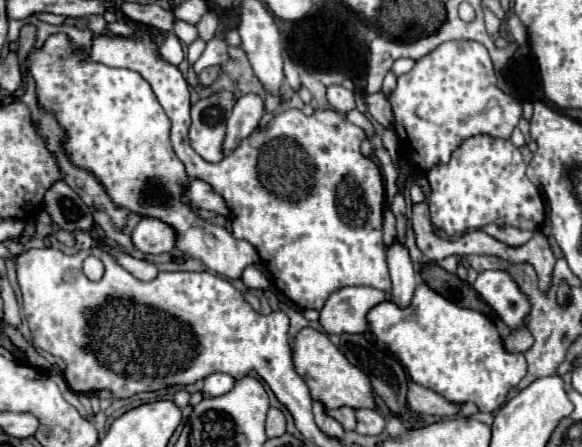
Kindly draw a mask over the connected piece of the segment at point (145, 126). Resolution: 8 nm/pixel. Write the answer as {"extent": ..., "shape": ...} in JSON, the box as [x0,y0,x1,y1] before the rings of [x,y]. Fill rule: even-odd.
{"extent":[28,33,260,279],"shape":[[[62,33],[52,35],[52,37],[44,43],[44,47],[42,47],[42,49],[34,49],[34,51],[30,53],[30,57],[28,57],[28,69],[30,69],[32,77],[36,79],[36,89],[38,89],[38,99],[40,99],[40,105],[42,105],[44,109],[52,109],[52,111],[56,113],[56,117],[58,117],[60,125],[62,125],[62,127],[66,129],[66,133],[68,133],[66,149],[72,153],[72,163],[74,163],[74,165],[78,165],[78,167],[82,167],[82,169],[92,171],[92,173],[94,173],[94,175],[102,181],[102,185],[106,187],[108,195],[114,199],[114,203],[116,203],[116,205],[128,207],[130,211],[134,211],[134,213],[138,213],[138,215],[142,215],[142,217],[158,217],[158,219],[162,219],[164,223],[172,225],[172,227],[176,229],[176,233],[178,233],[178,241],[176,241],[176,245],[178,245],[178,249],[180,249],[180,251],[184,251],[186,255],[192,255],[192,257],[202,259],[202,261],[204,261],[204,265],[206,265],[210,271],[214,271],[214,273],[218,273],[218,275],[224,275],[224,277],[228,277],[228,279],[240,279],[240,277],[242,277],[242,273],[244,273],[244,269],[246,269],[252,261],[258,261],[258,259],[260,259],[260,257],[258,257],[258,253],[256,253],[256,249],[254,249],[250,243],[246,243],[246,241],[242,241],[242,239],[232,237],[232,233],[230,233],[226,227],[218,227],[218,225],[206,223],[206,221],[204,221],[204,219],[200,219],[200,217],[198,217],[198,215],[196,215],[196,213],[194,213],[188,205],[184,205],[184,203],[180,201],[180,193],[186,189],[186,185],[190,183],[190,179],[188,179],[188,175],[186,175],[186,171],[184,171],[182,161],[174,155],[174,149],[172,149],[172,143],[170,143],[170,119],[168,119],[168,115],[164,113],[164,109],[160,107],[160,103],[158,103],[156,95],[152,93],[152,87],[148,85],[148,81],[144,81],[144,79],[142,79],[142,75],[140,75],[140,73],[130,71],[130,69],[114,69],[114,67],[108,67],[108,65],[102,65],[102,63],[84,61],[84,57],[82,57],[82,55],[74,55],[74,53],[72,53],[68,37],[66,37],[66,35],[62,35]]]}

